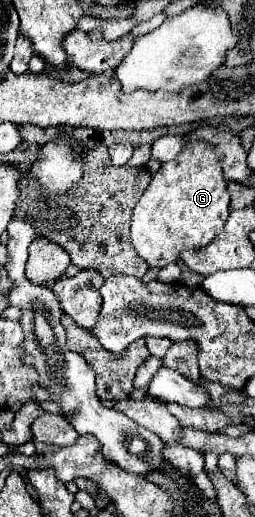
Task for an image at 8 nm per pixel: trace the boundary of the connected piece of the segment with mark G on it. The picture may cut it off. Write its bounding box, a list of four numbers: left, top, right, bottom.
[132,142,230,268]

